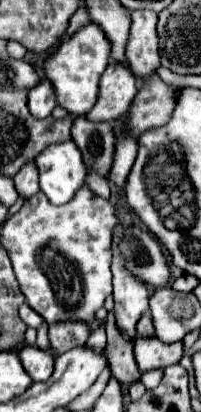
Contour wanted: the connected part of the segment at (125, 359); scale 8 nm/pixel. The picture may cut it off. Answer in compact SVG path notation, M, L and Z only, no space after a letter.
M111 312L105 320L105 332L107 332L107 358L111 362L113 376L123 382L131 384L139 380L139 368L133 358L133 340L127 338L115 324L115 314Z

